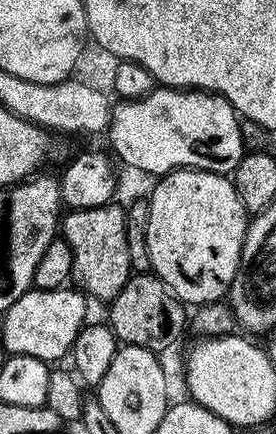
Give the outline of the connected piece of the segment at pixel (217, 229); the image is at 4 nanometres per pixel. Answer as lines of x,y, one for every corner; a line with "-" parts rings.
186,168
184,170
175,170
171,174
166,174
160,179
161,182
154,188
153,194
148,195
150,204
150,216
147,221
147,252
150,256
150,264
152,266
152,273
164,280
169,286
172,294
180,298
182,302
188,304
190,307
198,308
207,305
209,302
222,301
229,293
229,286
235,280
237,269
241,263
241,249
243,248
243,240
245,239
245,231
248,230
251,221
250,215
246,214
243,204
239,200
239,196
235,192
232,181
224,174
212,174
210,170
194,170

